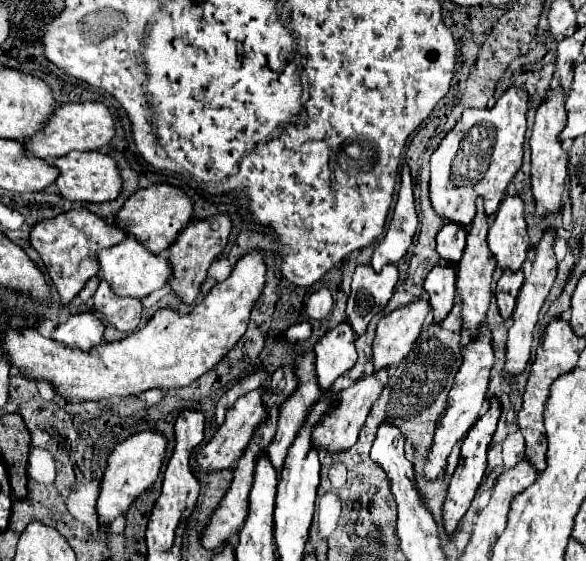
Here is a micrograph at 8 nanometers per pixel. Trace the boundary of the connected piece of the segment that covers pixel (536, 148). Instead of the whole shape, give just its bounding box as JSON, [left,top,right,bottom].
[531,89,567,215]

